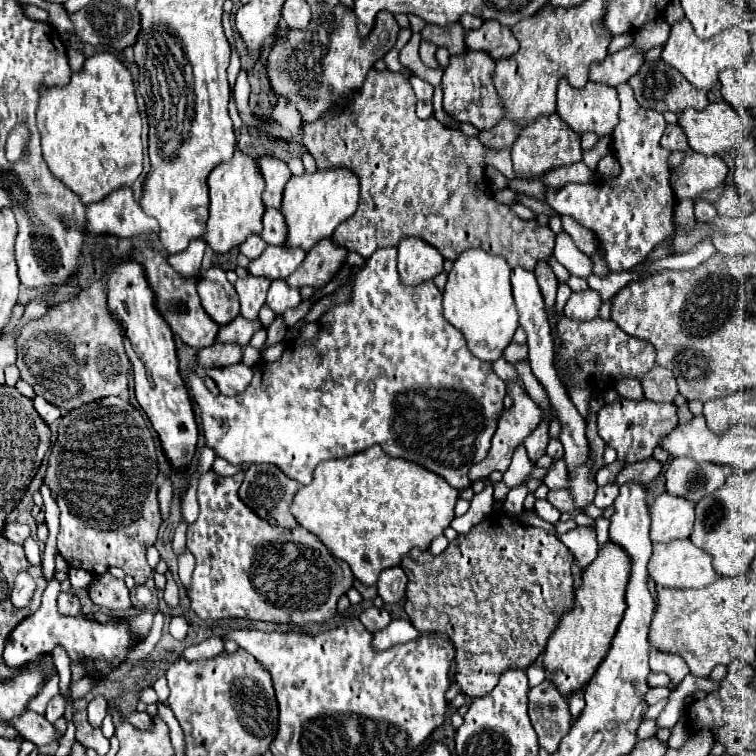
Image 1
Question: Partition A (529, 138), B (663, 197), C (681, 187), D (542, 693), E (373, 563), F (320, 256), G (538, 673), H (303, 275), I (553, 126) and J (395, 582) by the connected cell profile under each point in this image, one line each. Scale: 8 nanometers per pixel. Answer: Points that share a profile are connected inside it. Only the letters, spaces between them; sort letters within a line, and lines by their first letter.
A I
B
C
D
E
F H
G
J

